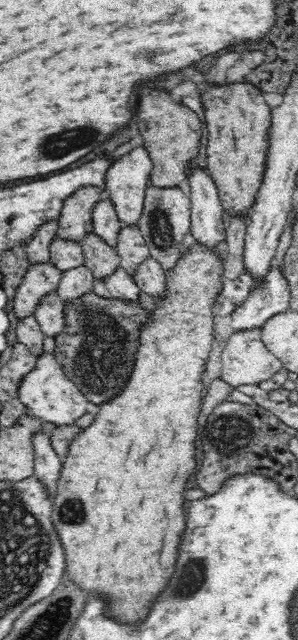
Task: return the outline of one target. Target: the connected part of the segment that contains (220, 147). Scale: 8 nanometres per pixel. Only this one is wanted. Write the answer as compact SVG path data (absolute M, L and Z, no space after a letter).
M250 82L231 85L205 83L201 91L208 131L207 172L216 183L225 213L231 218L245 219L247 223L268 170L272 110L261 92Z

